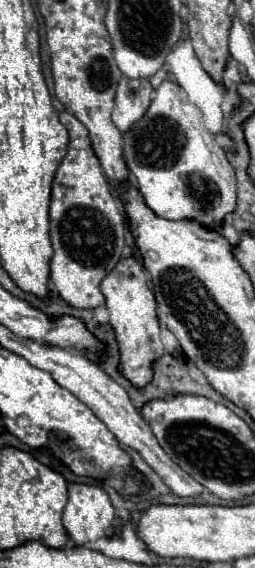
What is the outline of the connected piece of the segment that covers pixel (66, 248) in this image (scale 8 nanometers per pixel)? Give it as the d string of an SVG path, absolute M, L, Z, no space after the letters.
M61 111L59 121L67 127L71 141L69 151L55 173L51 191L53 213L49 213L49 235L55 251L51 259L51 285L55 285L61 299L71 307L89 309L105 305L99 285L121 259L125 247L125 217L91 147L87 127L69 111Z

